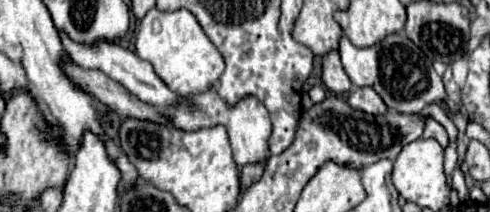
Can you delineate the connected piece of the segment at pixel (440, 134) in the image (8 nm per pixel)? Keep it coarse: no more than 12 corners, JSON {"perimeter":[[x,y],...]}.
{"perimeter":[[426,113],[422,137],[434,137],[442,147],[448,145],[446,129]]}

